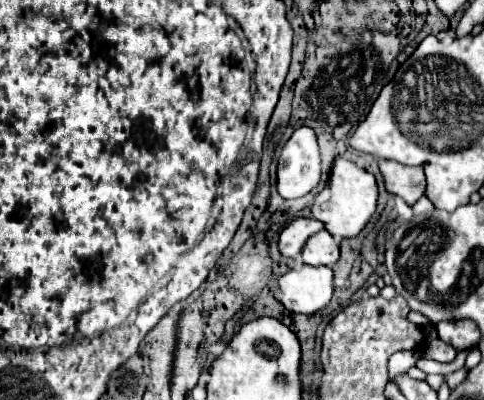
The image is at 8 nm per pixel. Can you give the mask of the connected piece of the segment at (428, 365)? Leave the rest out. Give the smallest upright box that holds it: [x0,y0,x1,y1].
[416,351,468,376]

